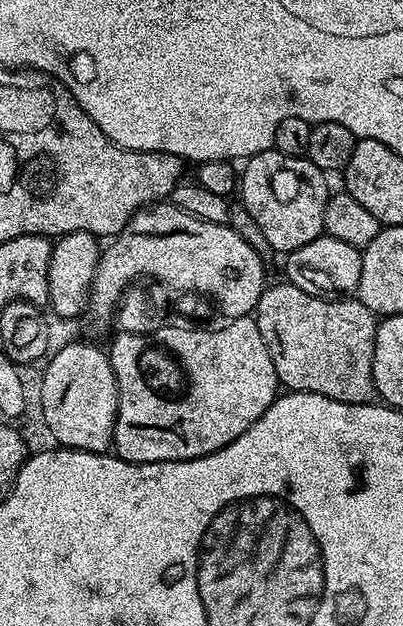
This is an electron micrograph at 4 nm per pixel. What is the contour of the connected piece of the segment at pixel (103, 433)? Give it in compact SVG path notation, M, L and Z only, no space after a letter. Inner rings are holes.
M69 342L56 350L57 347L48 355L45 375L41 378L41 414L45 417L45 426L53 433L58 447L104 454L113 445L113 429L117 423L117 381L108 353L89 342Z

